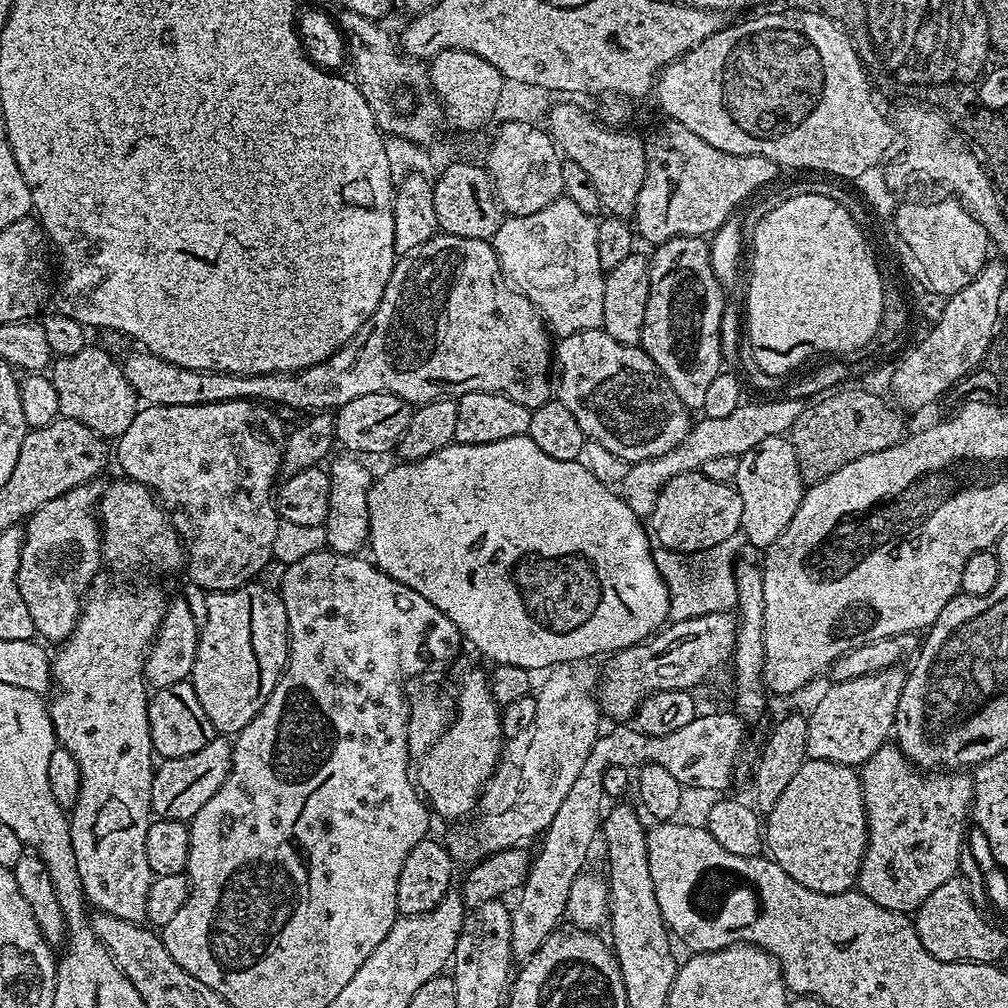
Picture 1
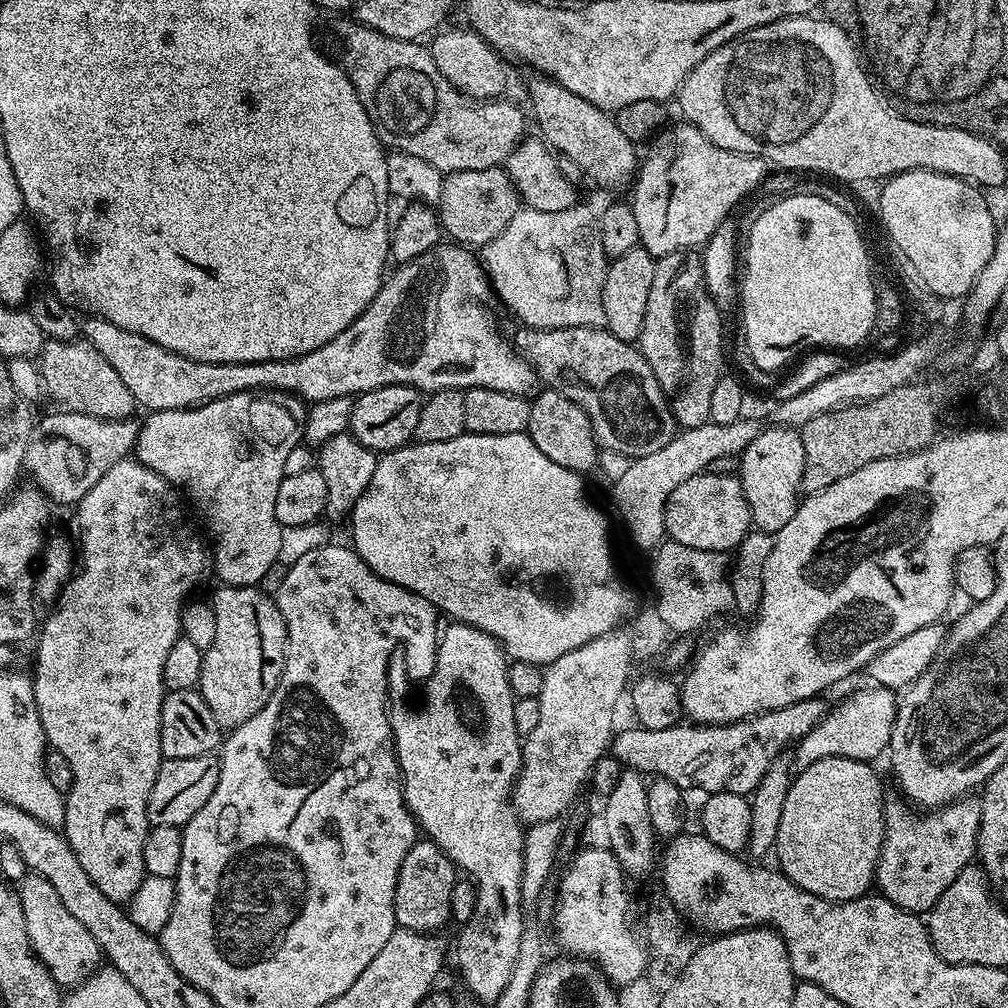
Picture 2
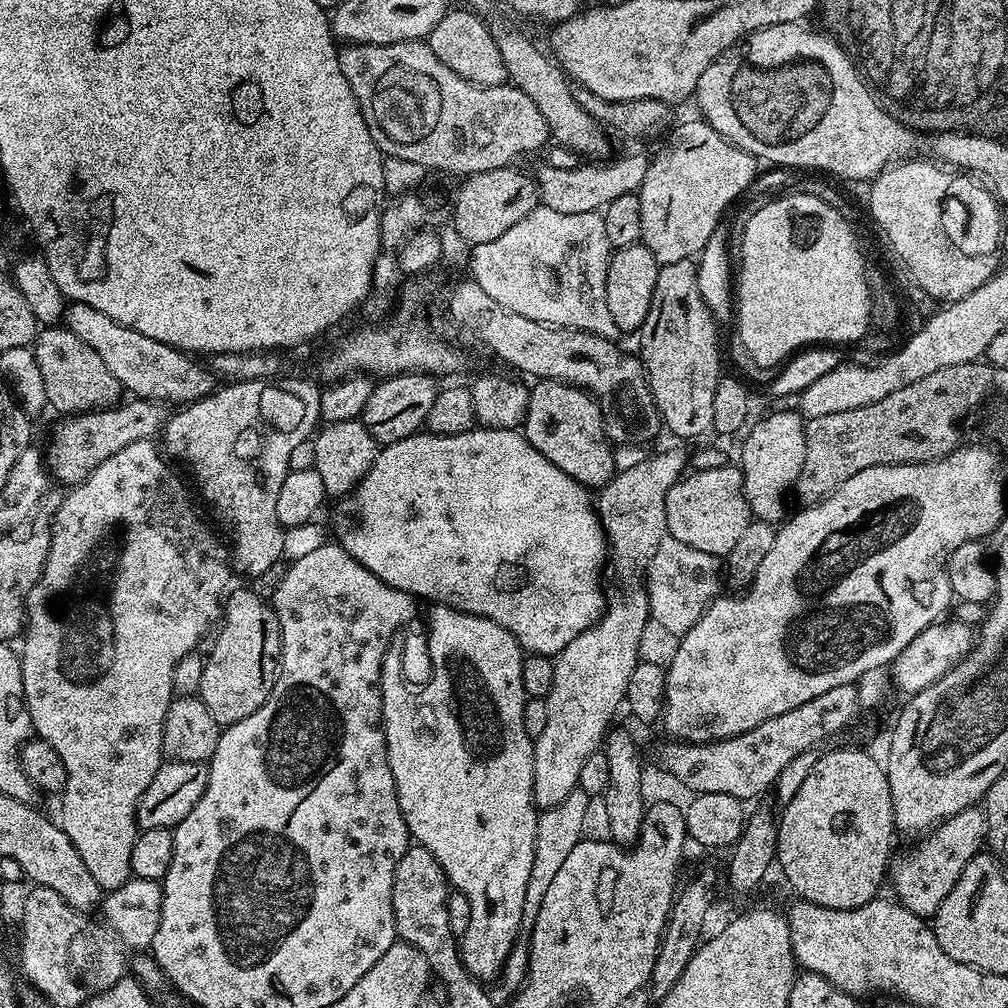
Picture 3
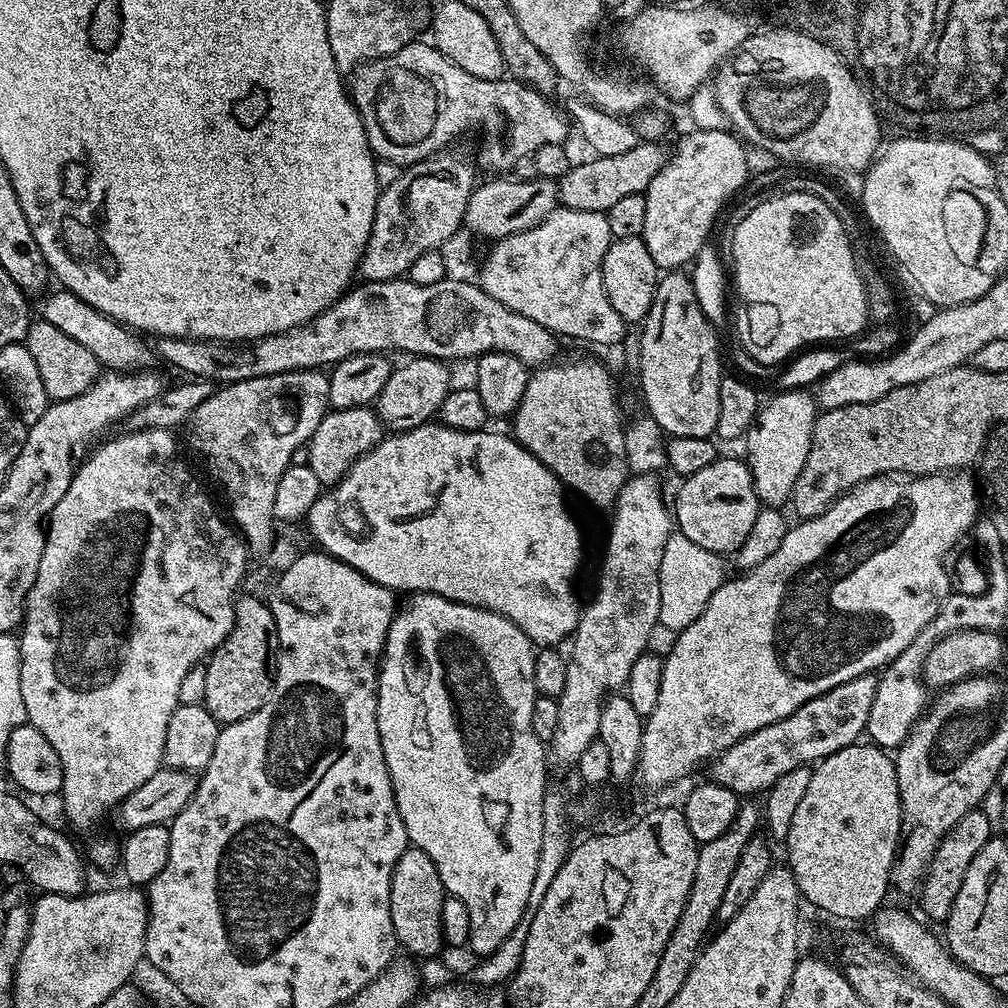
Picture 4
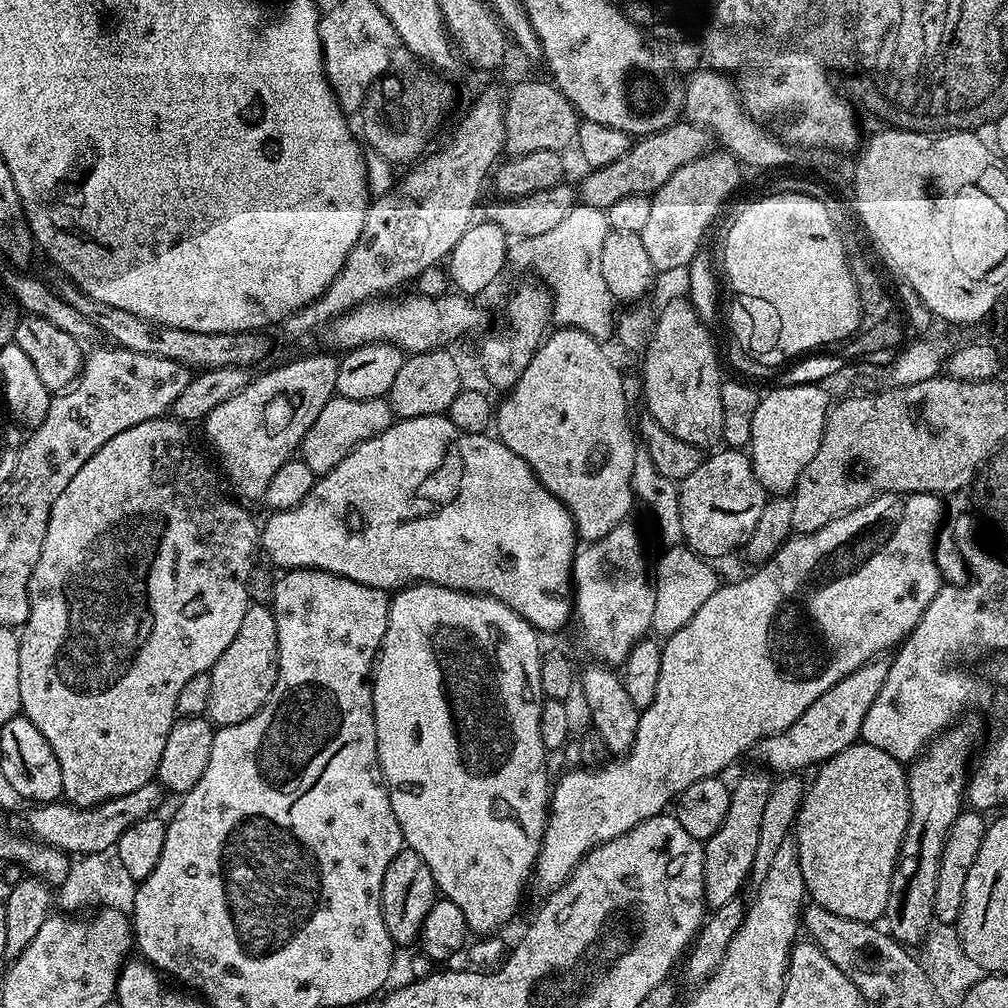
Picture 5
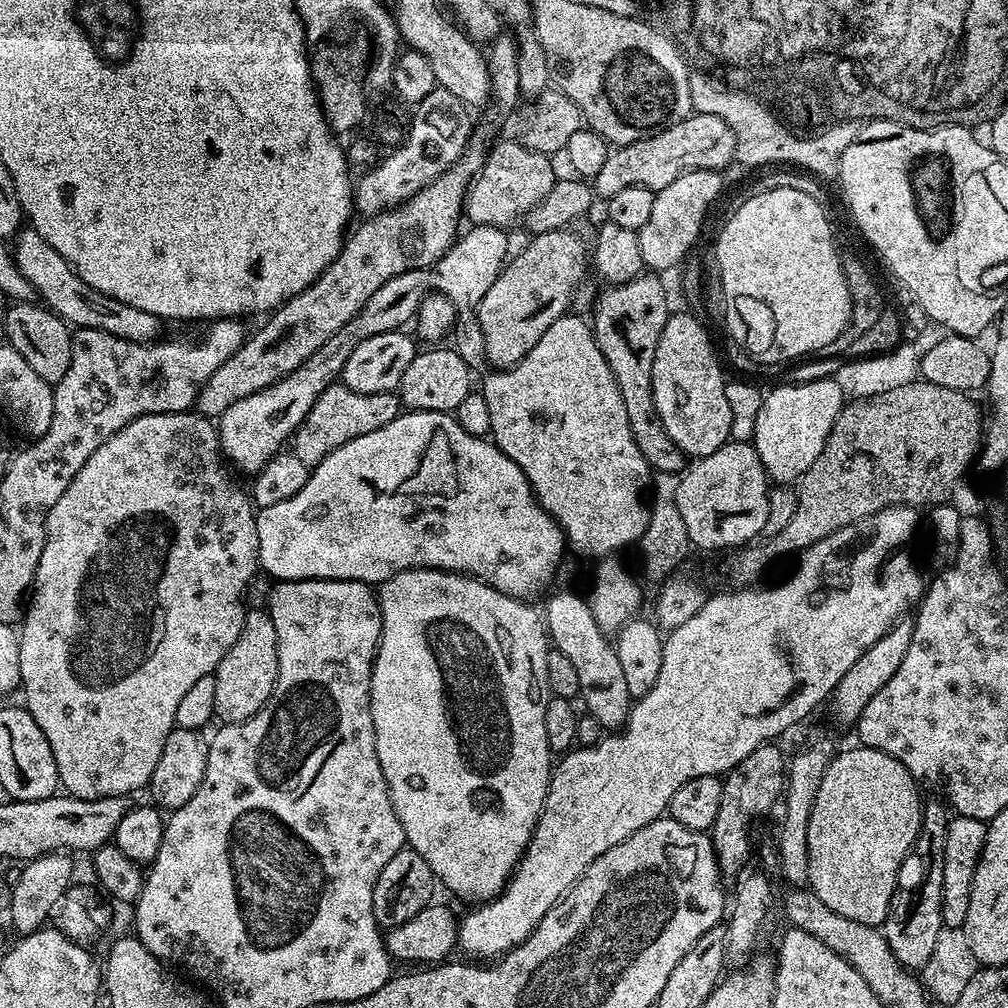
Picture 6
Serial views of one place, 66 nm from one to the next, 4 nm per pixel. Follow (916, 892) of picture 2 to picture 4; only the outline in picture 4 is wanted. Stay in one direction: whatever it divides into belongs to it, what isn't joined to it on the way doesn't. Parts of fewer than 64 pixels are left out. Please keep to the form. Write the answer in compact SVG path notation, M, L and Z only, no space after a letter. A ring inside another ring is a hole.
M984 810L966 813L949 830L947 838L938 846L936 856L932 859L932 865L929 866L918 893L920 908L929 916L929 921L943 922L948 919L950 906L954 904L954 898L958 898L958 886L962 886L962 878L966 878L966 869L970 862L974 862L974 854L978 854L978 850L982 850L982 846L986 846L986 842L993 839L993 836L992 820Z

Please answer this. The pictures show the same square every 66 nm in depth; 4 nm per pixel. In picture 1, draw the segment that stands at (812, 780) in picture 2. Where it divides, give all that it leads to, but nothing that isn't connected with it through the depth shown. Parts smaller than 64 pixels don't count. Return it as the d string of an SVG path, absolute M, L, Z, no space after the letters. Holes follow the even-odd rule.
M805 760L804 765L798 770L798 774L794 774L792 781L787 784L786 790L782 790L778 802L774 802L774 806L766 813L766 848L771 859L775 860L778 866L782 866L782 870L786 870L786 874L790 874L790 878L794 878L794 882L802 882L802 886L806 886L806 890L814 890L818 894L842 894L853 891L860 878L864 852L868 849L868 815L864 809L864 791L860 785L859 771L855 767L835 764L829 760Z

